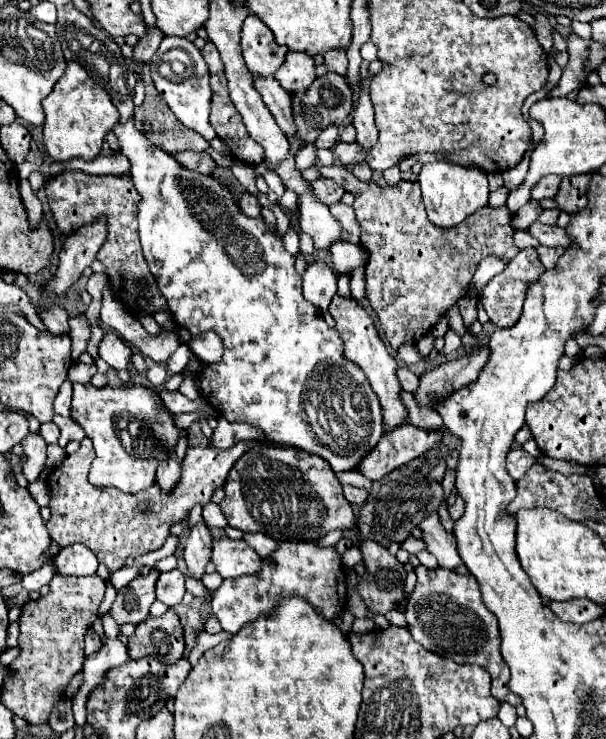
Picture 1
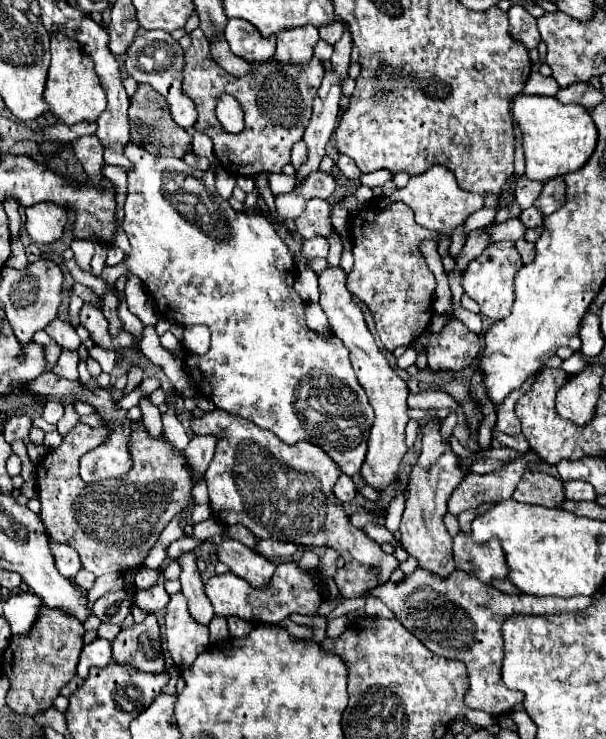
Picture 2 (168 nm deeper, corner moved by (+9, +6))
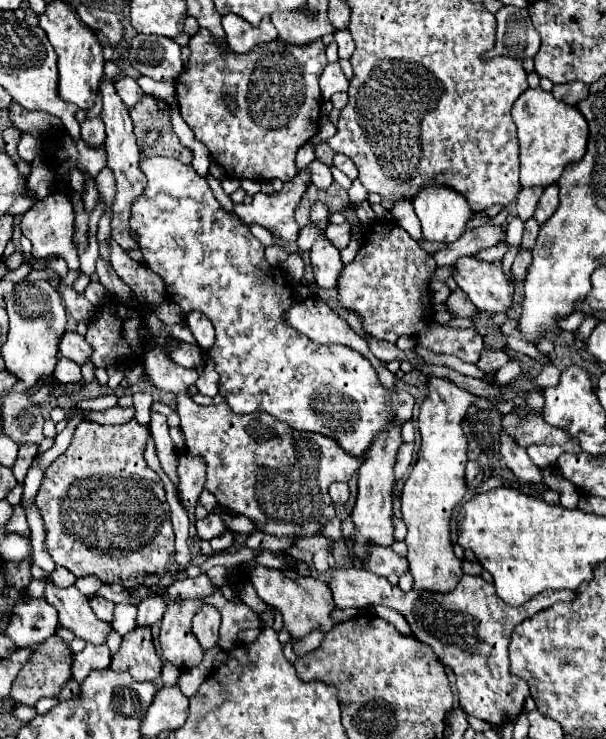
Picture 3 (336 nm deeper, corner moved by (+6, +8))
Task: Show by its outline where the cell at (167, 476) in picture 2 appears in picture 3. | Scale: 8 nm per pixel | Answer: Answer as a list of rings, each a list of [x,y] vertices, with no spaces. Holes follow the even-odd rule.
[[[137,420],[121,426],[83,422],[77,426],[71,446],[47,470],[35,496],[35,506],[45,524],[45,546],[57,566],[65,566],[77,578],[97,576],[103,584],[119,584],[135,590],[145,576],[163,576],[173,554],[173,528],[169,504],[159,476],[147,466],[143,452],[149,430]]]

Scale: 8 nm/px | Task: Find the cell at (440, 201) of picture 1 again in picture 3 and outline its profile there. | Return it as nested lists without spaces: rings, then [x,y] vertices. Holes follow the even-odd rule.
[[[425,186],[417,194],[415,214],[421,224],[423,240],[451,244],[465,232],[473,210],[469,210],[465,198],[451,188]]]

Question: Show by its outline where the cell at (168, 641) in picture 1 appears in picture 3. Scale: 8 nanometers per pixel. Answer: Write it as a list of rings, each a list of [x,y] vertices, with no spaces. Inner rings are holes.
[[[135,628],[127,636],[123,636],[121,650],[111,660],[111,670],[115,672],[129,672],[133,680],[145,682],[155,680],[161,674],[161,658],[155,652],[151,630],[149,628]]]

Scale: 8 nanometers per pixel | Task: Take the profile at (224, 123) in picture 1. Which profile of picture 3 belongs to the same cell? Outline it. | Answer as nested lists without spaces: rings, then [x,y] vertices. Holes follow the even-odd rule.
[[[201,28],[189,42],[189,50],[191,50],[191,58],[189,58],[189,64],[187,68],[183,70],[183,74],[177,78],[177,102],[179,102],[179,112],[181,112],[181,118],[189,124],[189,128],[195,132],[197,140],[201,140],[209,152],[211,152],[211,158],[221,164],[227,172],[229,178],[235,178],[235,180],[259,180],[259,182],[271,182],[271,180],[281,180],[281,182],[289,182],[293,176],[299,174],[297,166],[295,166],[295,154],[297,150],[309,142],[319,126],[321,126],[321,90],[319,90],[319,76],[327,64],[327,58],[325,58],[325,44],[321,40],[315,40],[315,42],[309,42],[309,44],[303,44],[303,46],[297,46],[297,44],[283,44],[281,38],[275,38],[271,42],[265,42],[265,44],[259,44],[257,48],[245,52],[245,54],[237,54],[237,52],[225,52],[223,50],[225,44],[217,44],[213,40],[213,34],[205,28]],[[225,96],[233,96],[235,102],[237,102],[237,108],[231,112],[225,104]]]

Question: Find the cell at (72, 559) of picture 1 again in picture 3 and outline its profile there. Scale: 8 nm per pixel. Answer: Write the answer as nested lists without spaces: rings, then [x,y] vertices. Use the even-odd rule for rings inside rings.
[[[59,566],[49,578],[51,578],[51,582],[53,582],[57,588],[69,588],[69,586],[73,586],[75,580],[77,580],[77,578],[73,576],[73,572],[69,572],[67,568],[61,568],[61,566]]]

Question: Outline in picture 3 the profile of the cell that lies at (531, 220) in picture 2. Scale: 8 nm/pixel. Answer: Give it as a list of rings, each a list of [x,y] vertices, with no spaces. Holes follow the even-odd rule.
[[[535,218],[527,220],[525,222],[525,232],[523,232],[523,238],[521,238],[521,250],[533,250],[535,246],[535,240],[537,240],[537,234],[539,234],[539,224],[535,222]]]

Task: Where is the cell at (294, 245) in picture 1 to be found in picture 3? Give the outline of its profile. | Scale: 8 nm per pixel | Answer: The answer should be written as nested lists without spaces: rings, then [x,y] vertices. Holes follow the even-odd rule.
[[[313,160],[309,164],[309,174],[311,174],[311,182],[317,188],[329,188],[333,184],[333,176],[331,176],[329,166],[323,164],[323,162],[319,162],[319,160]]]

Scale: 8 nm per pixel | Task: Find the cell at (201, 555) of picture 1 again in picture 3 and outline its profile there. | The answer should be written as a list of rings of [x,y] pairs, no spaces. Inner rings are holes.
[[[213,606],[199,608],[197,616],[193,618],[193,634],[197,636],[203,650],[209,650],[209,648],[217,646],[219,622],[221,622],[221,616]]]

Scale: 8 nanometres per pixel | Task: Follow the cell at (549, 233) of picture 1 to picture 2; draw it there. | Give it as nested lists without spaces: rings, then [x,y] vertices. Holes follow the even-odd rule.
[[[510,218],[510,220],[506,220],[502,224],[494,224],[490,228],[492,242],[502,242],[502,240],[518,242],[524,238],[524,234],[526,234],[526,226],[518,218]]]

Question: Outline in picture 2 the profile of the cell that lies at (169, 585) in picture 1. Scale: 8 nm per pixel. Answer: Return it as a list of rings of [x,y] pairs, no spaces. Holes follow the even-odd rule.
[[[158,568],[158,580],[156,580],[156,584],[150,586],[150,588],[146,588],[146,590],[138,590],[136,596],[134,596],[134,604],[138,608],[142,608],[142,610],[148,610],[148,612],[162,610],[168,604],[168,600],[170,600],[168,592],[164,588],[164,582],[166,582],[164,572],[162,572],[162,568]]]

